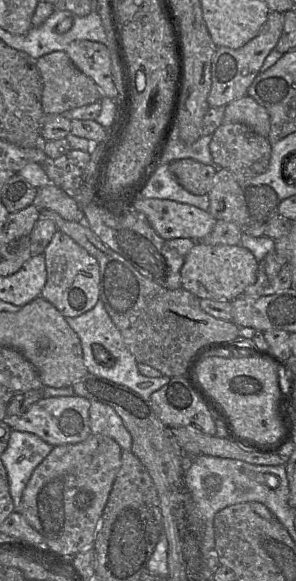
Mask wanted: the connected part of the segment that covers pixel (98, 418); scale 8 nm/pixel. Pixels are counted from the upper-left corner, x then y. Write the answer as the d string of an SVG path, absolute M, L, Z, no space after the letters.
M90 401L89 423L92 434L109 436L119 444L122 450L131 451L132 437L112 407Z

